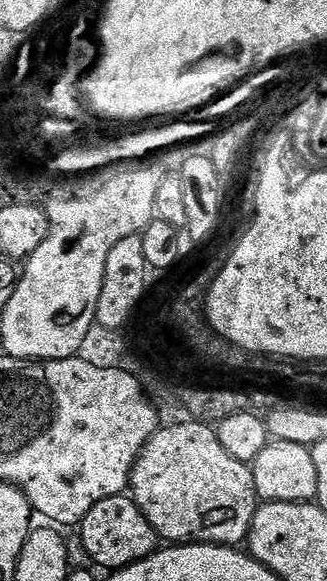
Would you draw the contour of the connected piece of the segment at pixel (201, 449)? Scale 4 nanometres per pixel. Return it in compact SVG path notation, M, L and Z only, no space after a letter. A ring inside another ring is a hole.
M184 420L178 425L162 424L143 447L133 463L132 499L162 542L240 546L248 538L259 504L252 468L246 462L235 459L223 443L219 443L219 435L212 424Z

